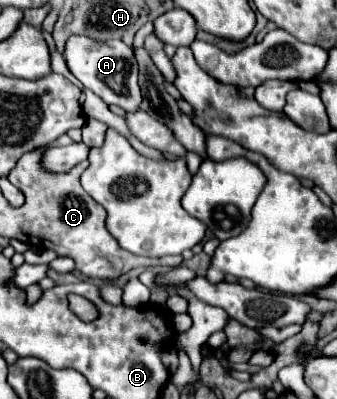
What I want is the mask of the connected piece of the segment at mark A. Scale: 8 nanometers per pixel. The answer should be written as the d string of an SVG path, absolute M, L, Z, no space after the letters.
M70 36L64 46L64 58L70 72L82 82L84 88L90 88L98 94L108 106L120 106L126 112L138 110L142 102L142 92L138 86L138 66L134 64L134 50L122 40L90 40L90 36Z

